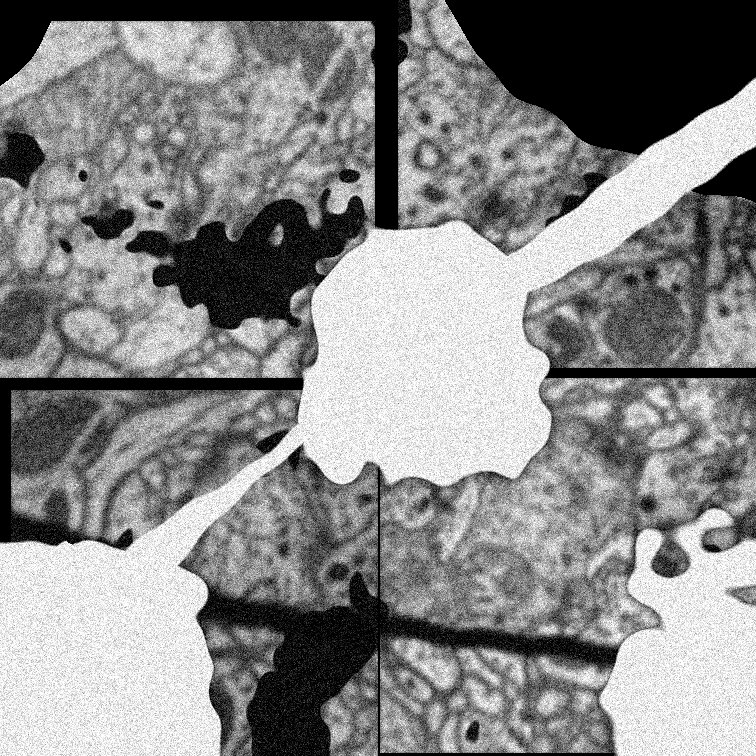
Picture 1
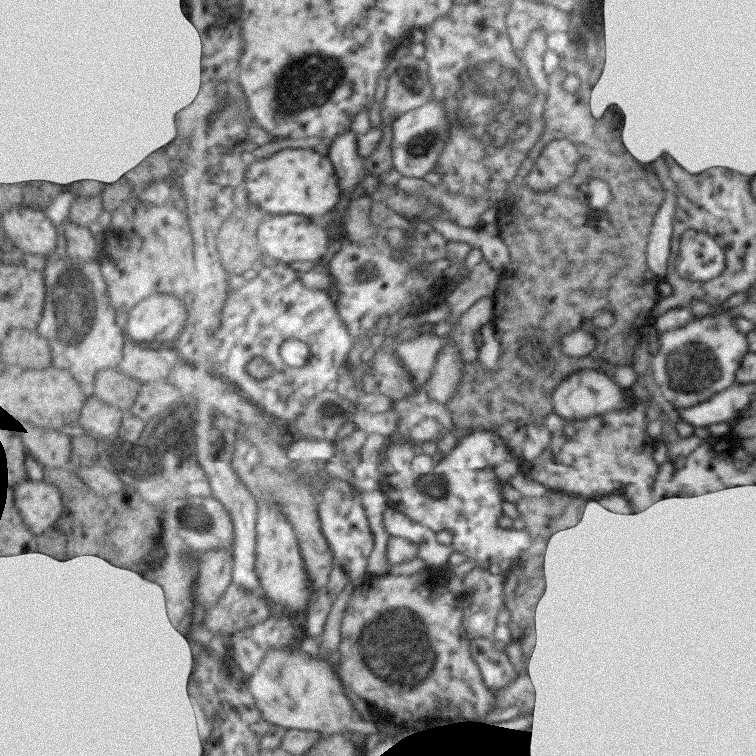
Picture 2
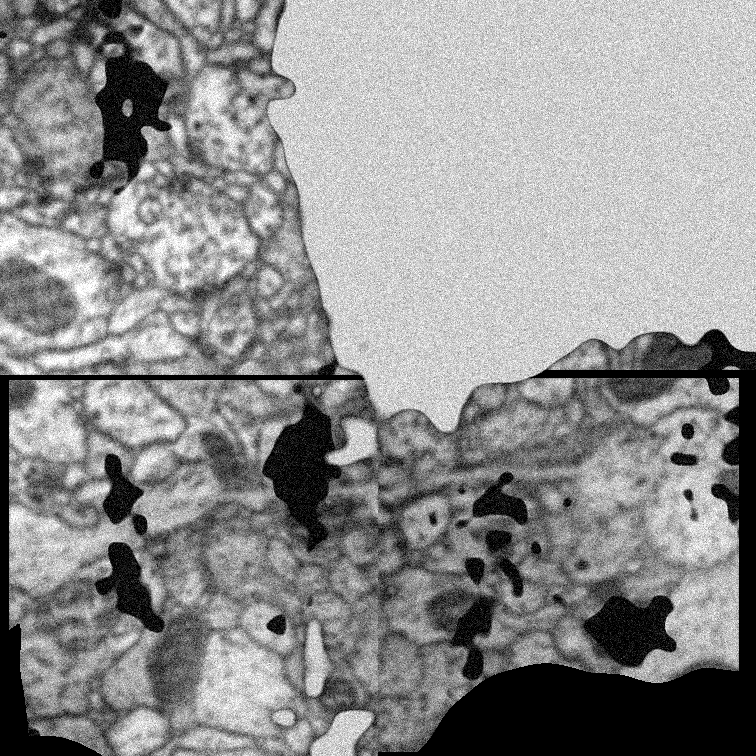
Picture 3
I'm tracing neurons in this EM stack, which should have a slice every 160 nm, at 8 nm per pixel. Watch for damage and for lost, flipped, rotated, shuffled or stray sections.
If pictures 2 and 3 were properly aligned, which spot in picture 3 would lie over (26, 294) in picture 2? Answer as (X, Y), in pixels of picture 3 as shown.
(454, 652)

